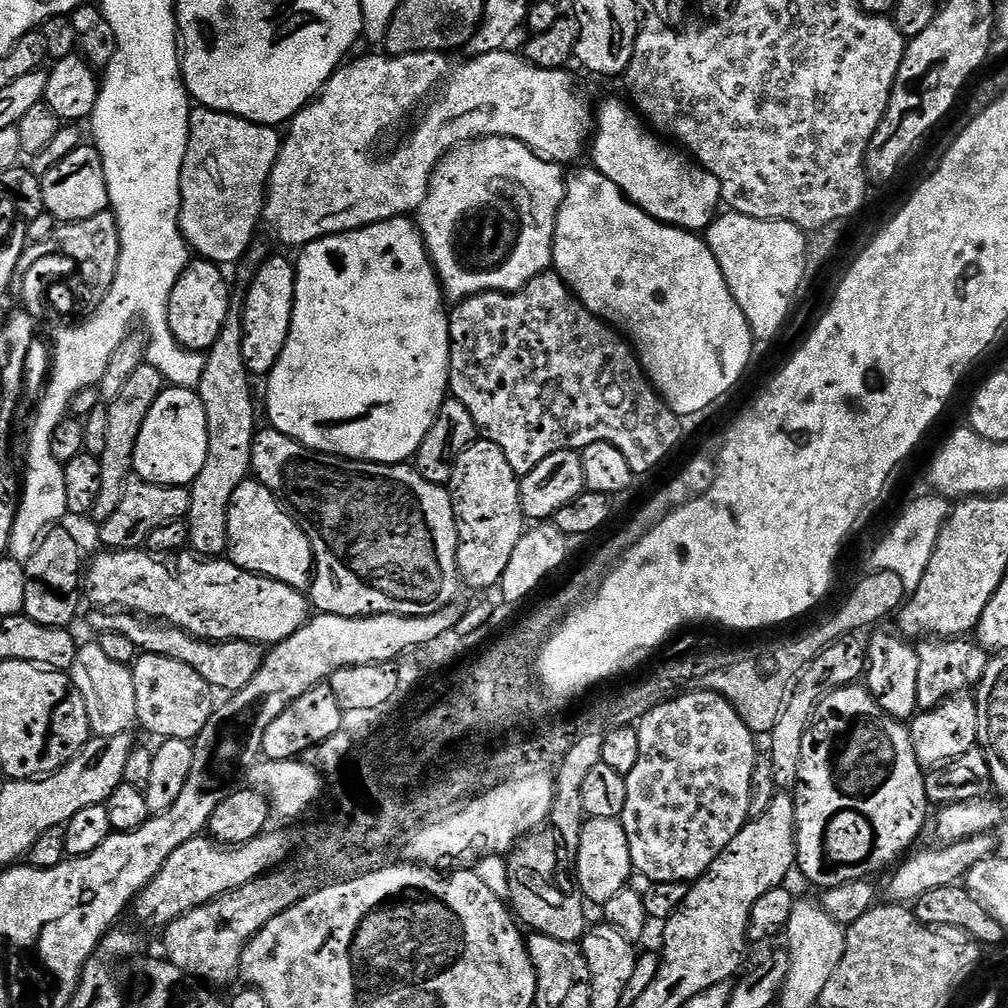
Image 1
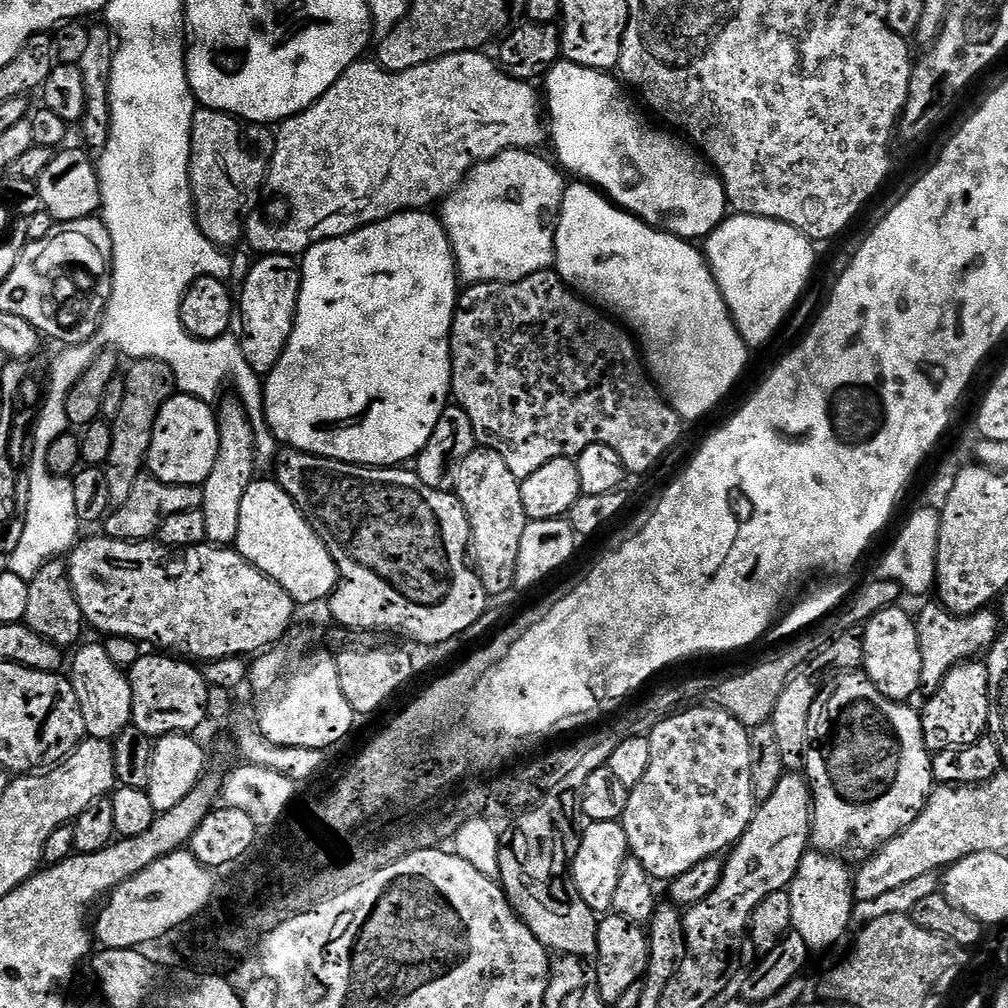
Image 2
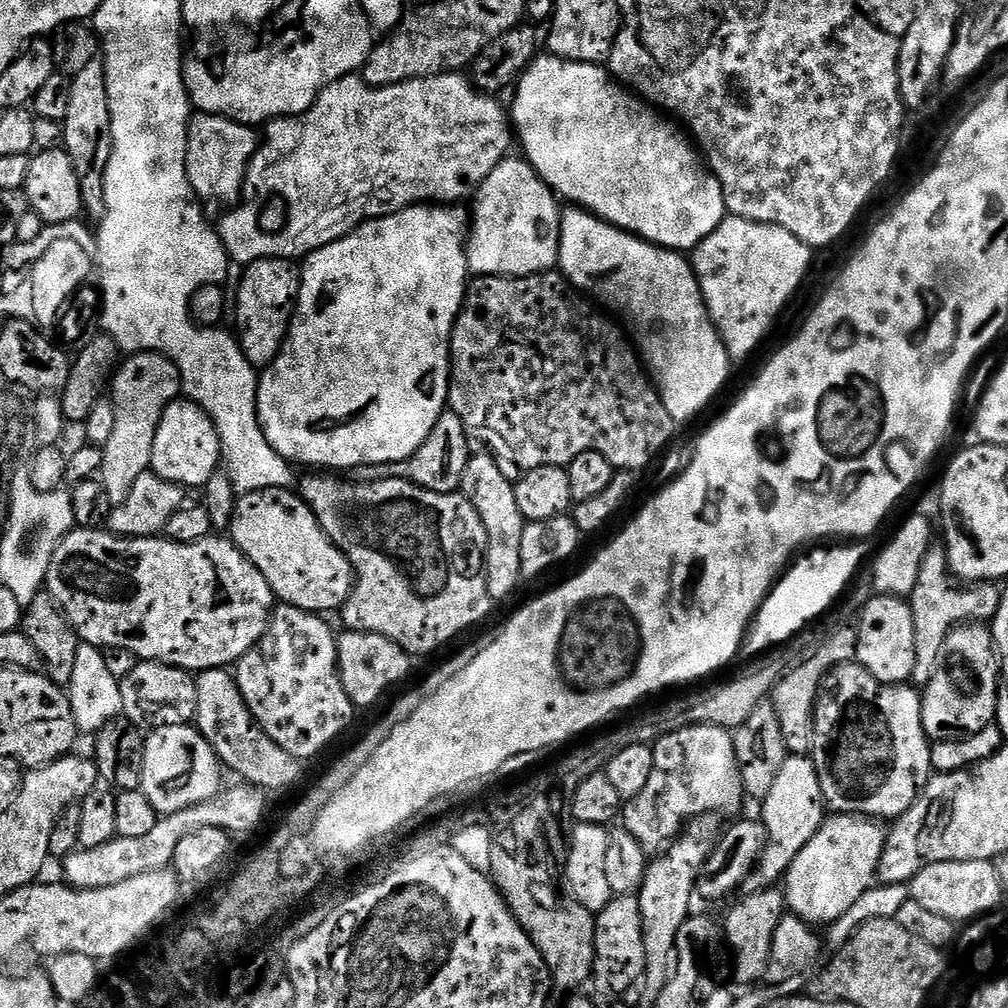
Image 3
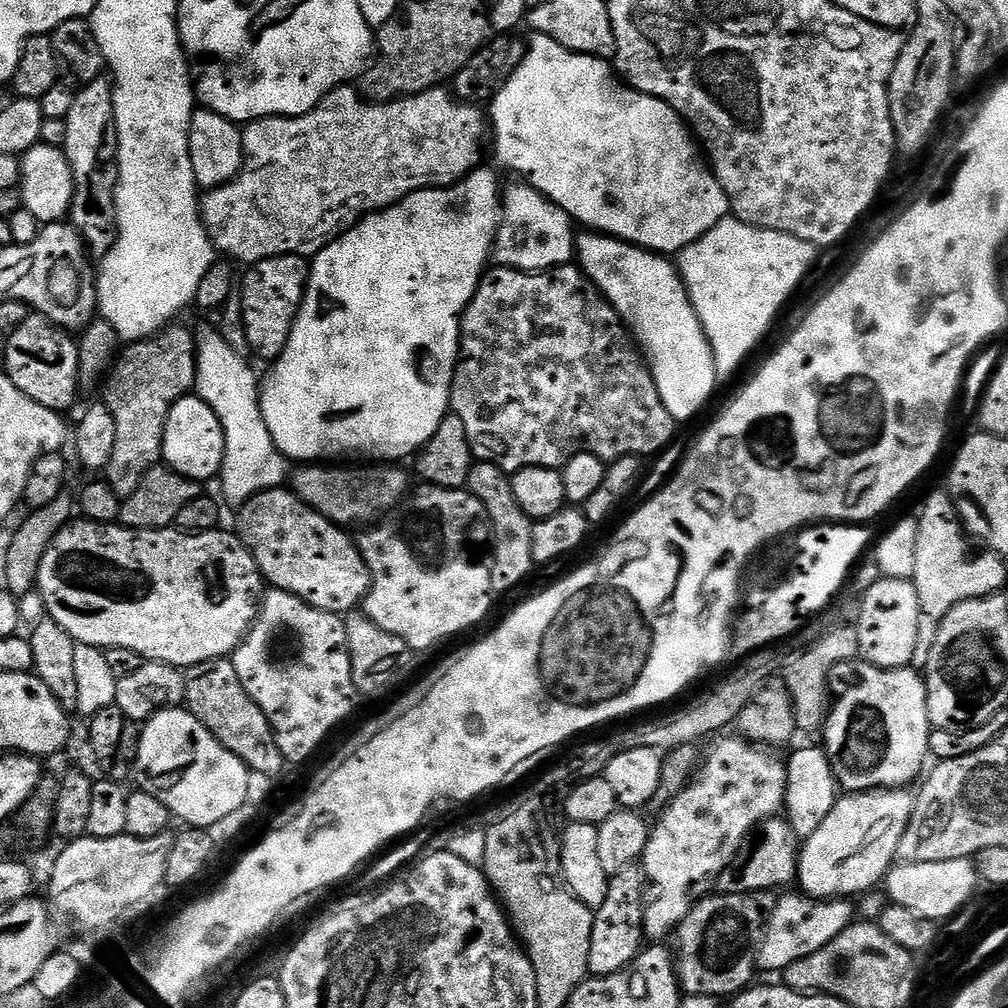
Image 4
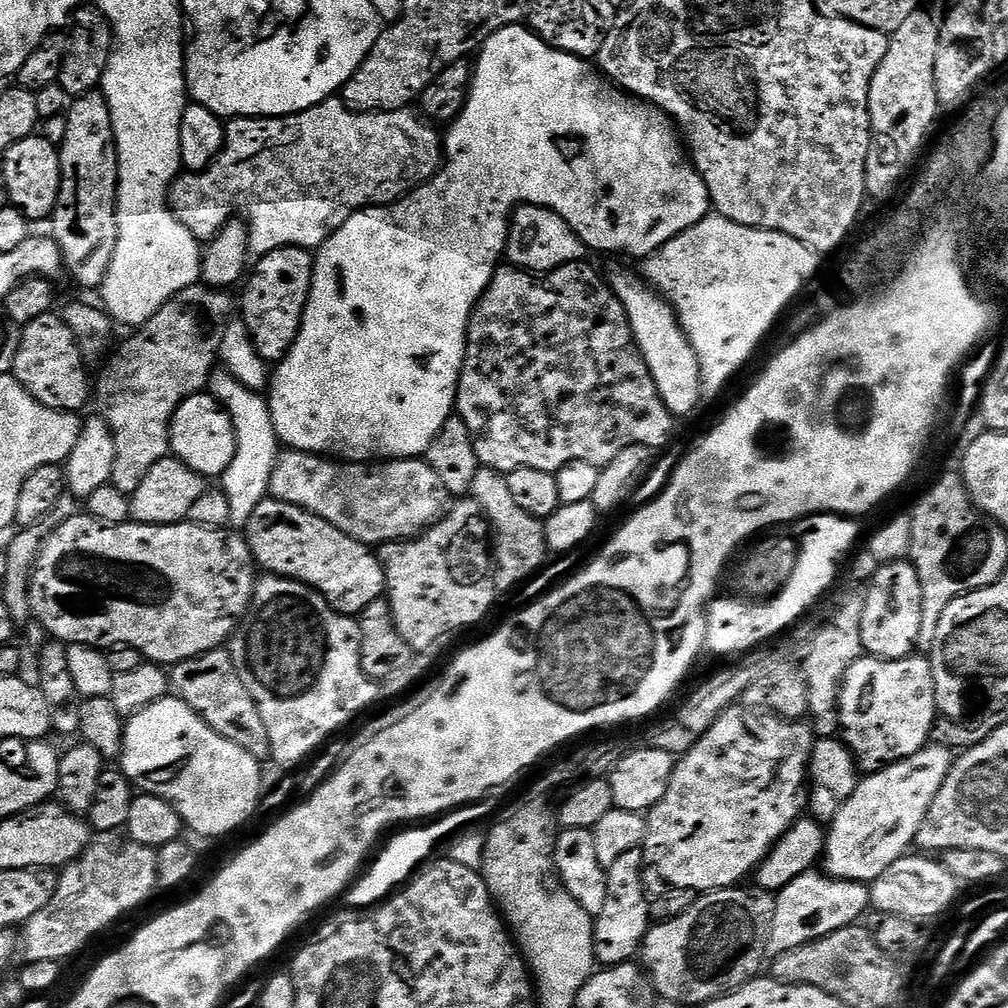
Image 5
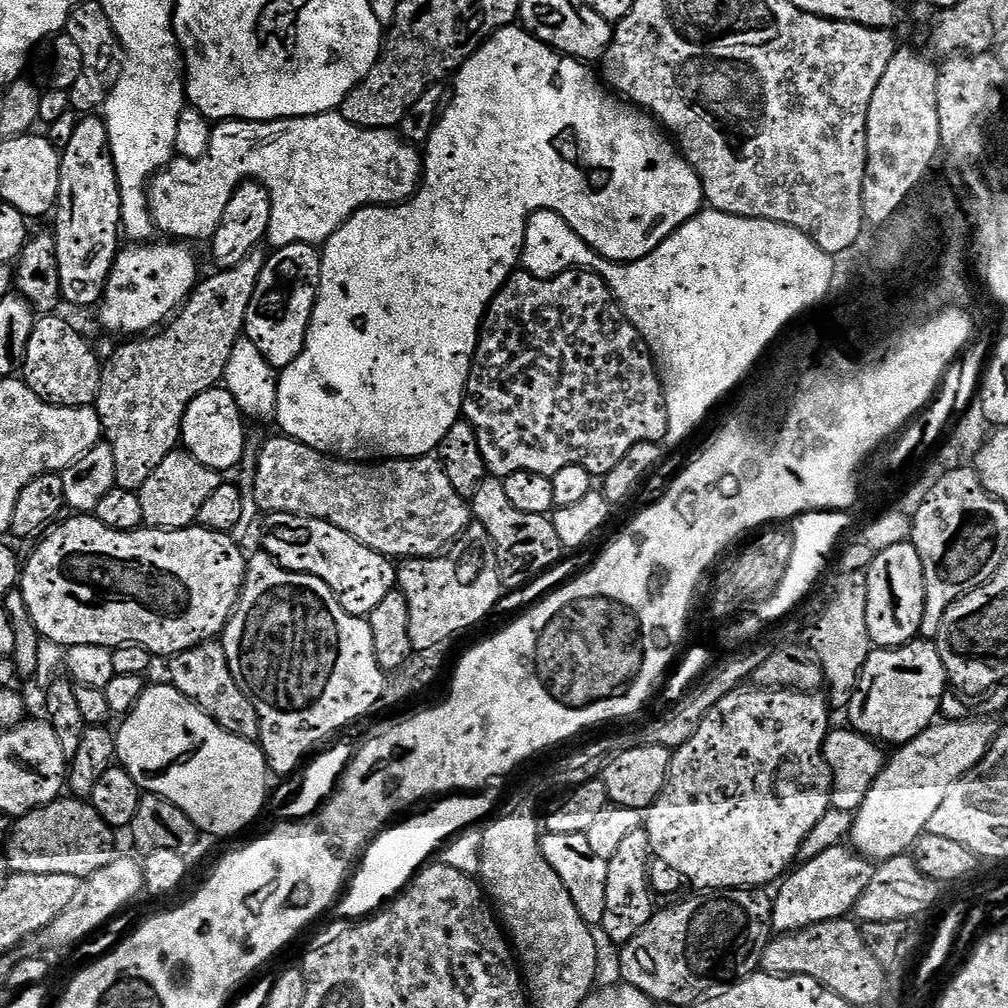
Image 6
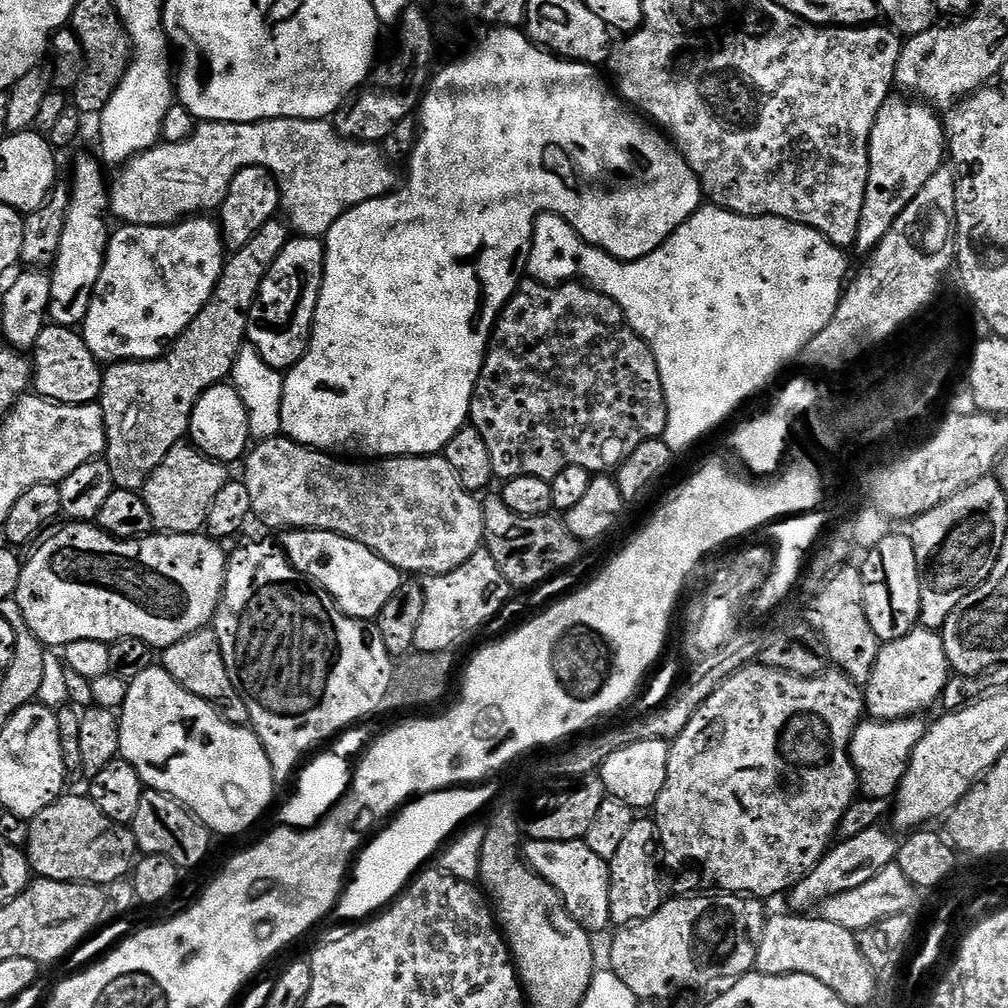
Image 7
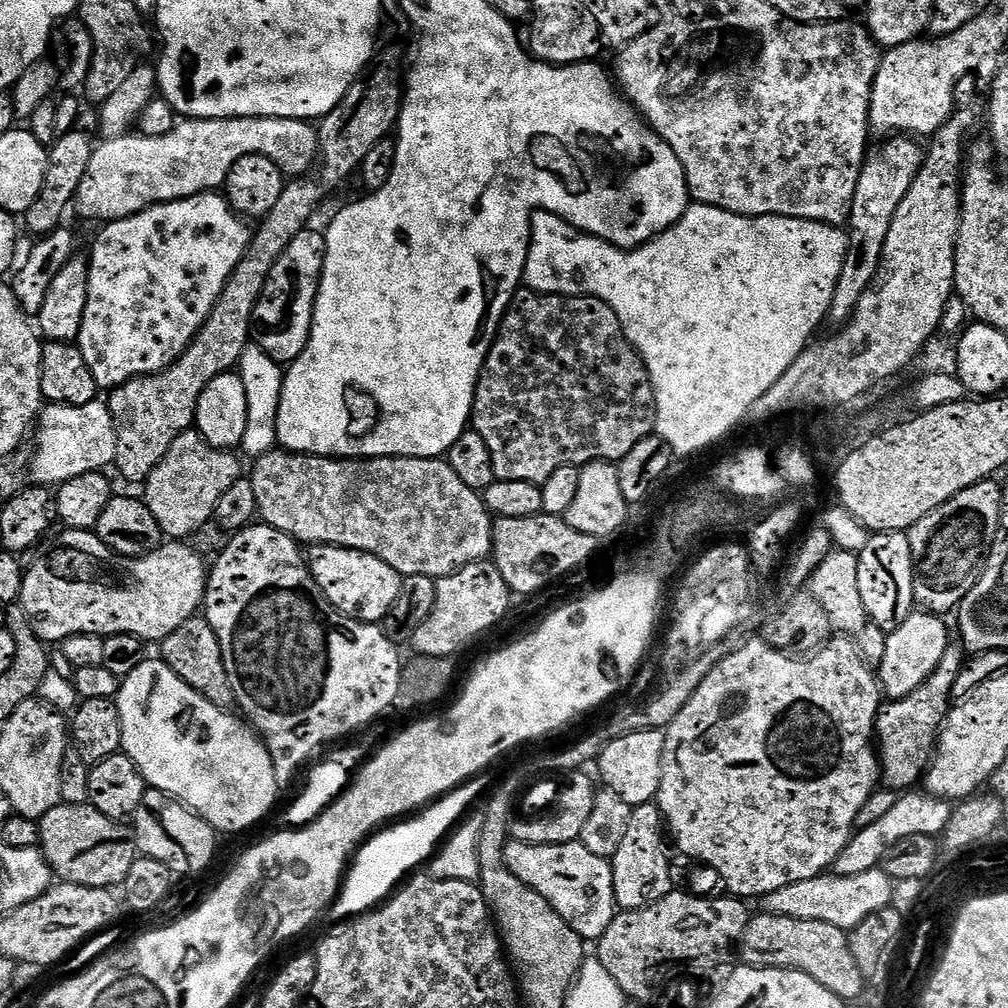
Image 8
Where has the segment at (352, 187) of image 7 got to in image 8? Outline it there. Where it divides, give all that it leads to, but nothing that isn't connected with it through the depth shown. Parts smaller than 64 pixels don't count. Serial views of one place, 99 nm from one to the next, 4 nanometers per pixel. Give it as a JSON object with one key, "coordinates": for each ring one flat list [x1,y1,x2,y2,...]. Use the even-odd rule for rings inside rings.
{"coordinates":[[243,116,242,118,230,118,229,120,194,120,184,118,177,123,174,130,170,130,170,134,162,134,161,136,142,136,139,134,129,134,126,136,115,136,103,141,105,144,95,149,92,153,92,161,86,170,86,178,82,178,82,186,76,195,74,212,80,216,85,216,88,220,100,220,99,222,111,222,121,220,122,218,130,218,134,214,138,214,147,208,153,208,156,204,165,204,166,202,174,202,182,198,190,198,197,196,203,192,214,192,223,189,226,178,230,174,230,170,234,166,234,162,238,162,238,158,246,158,246,154,262,154,266,158,270,158,280,169,284,171,285,177,300,178,305,174,313,171,314,165,318,160,318,132,309,121,306,120,287,120,286,118,278,118,277,116]]}

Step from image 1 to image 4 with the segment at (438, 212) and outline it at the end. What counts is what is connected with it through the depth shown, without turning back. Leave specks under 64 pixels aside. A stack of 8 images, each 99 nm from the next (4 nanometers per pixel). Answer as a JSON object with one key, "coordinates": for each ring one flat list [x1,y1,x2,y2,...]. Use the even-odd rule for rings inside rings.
{"coordinates":[[515,182,502,192,502,211,500,226,496,229,494,256,501,265,518,268,521,272,547,272,549,268,558,268,561,264,570,264,574,260,574,221,568,213,558,207,552,200,545,198,541,192,526,182]]}

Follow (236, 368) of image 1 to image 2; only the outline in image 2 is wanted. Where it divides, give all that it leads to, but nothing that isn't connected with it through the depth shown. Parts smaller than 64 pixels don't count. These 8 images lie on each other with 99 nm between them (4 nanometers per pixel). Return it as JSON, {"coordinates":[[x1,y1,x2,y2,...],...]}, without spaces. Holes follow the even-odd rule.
{"coordinates":[[221,399,215,409,218,422,218,458,214,458,214,470,210,470,210,478,206,478,200,488,202,502,202,518,206,520,206,541,217,546,232,546,238,534,238,513,242,506,242,494,246,494,246,486,252,483,258,457,256,455,256,437,252,424,248,421,248,413,239,399]]}

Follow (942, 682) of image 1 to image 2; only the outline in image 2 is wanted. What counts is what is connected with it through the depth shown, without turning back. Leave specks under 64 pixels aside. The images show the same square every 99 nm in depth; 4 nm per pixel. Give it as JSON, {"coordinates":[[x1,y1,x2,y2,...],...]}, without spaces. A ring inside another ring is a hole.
{"coordinates":[[933,602,926,605,920,613,917,611,914,619,918,630,918,650,922,650,920,692,924,694,937,692,951,668,979,657,981,653,991,648,1002,631,1001,617,991,607,982,608,979,612,972,612,968,616,955,616,943,604]]}

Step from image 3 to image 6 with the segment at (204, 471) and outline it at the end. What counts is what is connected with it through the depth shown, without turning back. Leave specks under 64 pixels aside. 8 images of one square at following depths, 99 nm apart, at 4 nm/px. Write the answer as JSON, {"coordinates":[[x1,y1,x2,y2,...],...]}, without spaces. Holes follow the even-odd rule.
{"coordinates":[[217,386,198,394,184,415,180,427,180,439,183,451,190,453,202,466,221,474,227,474,231,468,240,464,244,456,244,424,246,418,223,386]]}

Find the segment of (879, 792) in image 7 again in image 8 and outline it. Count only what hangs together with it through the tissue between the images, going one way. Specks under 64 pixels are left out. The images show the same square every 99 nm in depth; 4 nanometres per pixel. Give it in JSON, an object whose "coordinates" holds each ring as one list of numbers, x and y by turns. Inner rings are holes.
{"coordinates":[[949,643,942,662,921,688,901,700,885,703,876,720,875,739,882,765,882,784,888,790,912,790,921,783,938,747,944,721,954,704,952,691,966,663,966,653,959,643]]}

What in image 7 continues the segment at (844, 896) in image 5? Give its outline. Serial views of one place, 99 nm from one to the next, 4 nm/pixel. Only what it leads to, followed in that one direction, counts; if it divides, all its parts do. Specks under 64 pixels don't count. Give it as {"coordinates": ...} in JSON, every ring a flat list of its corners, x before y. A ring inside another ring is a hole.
{"coordinates":[[884,826,862,830,862,834,858,834,855,838,840,840,839,843,828,849,828,852,818,862,818,866,814,866,814,870,810,870,810,874,803,876,790,889,792,904,796,907,793,909,800,914,807,913,846,890,854,890,858,886,863,886,864,883,870,882,870,878,874,878,874,874,886,870,886,866,890,866,895,861,897,847,897,837,892,837]]}

